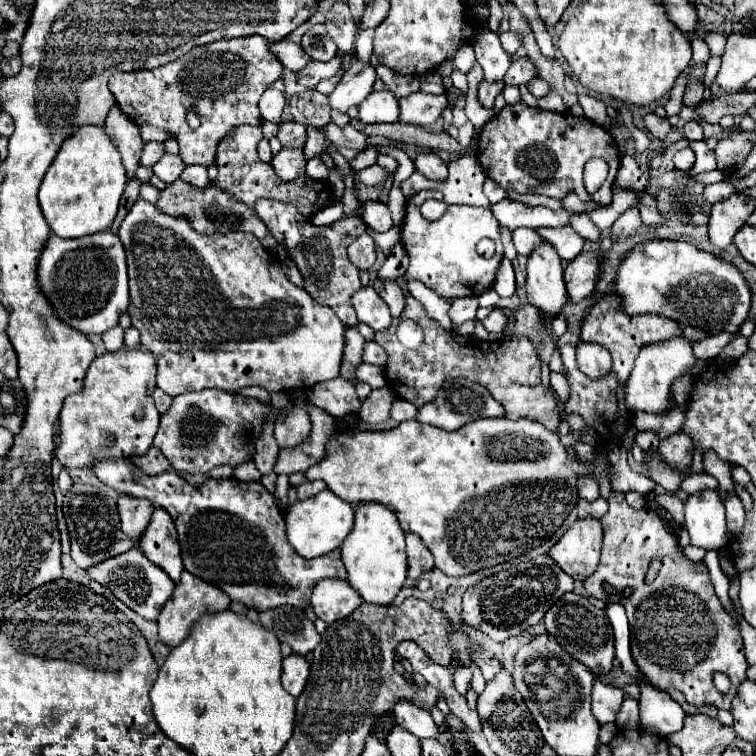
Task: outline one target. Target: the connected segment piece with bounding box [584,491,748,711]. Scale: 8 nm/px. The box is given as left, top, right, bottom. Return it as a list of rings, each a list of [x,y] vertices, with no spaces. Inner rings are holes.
[[[614,493],[608,497],[608,513],[600,519],[604,527],[604,543],[602,543],[602,555],[596,571],[584,581],[584,589],[588,595],[606,599],[608,591],[604,589],[604,583],[612,587],[610,595],[614,595],[622,605],[626,607],[628,621],[630,621],[630,645],[632,645],[632,659],[640,667],[640,671],[650,679],[650,683],[658,689],[674,687],[684,693],[686,701],[690,705],[714,705],[716,709],[728,709],[736,695],[738,683],[746,679],[746,657],[744,657],[744,645],[740,631],[734,623],[734,619],[724,611],[714,585],[708,575],[708,567],[704,561],[690,561],[676,535],[672,535],[656,511],[642,507],[632,509],[624,501],[624,493]],[[714,673],[724,673],[730,677],[732,685],[728,693],[720,693],[714,687]]]

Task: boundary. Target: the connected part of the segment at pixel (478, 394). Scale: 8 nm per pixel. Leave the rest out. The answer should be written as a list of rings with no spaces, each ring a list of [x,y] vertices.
[[[446,379],[442,389],[438,391],[438,397],[434,401],[426,403],[422,409],[418,409],[416,421],[436,425],[446,431],[454,431],[454,429],[464,427],[464,423],[476,421],[480,417],[502,417],[502,415],[504,415],[502,405],[480,383],[472,383],[472,381],[464,381],[464,379],[450,379],[450,381]]]

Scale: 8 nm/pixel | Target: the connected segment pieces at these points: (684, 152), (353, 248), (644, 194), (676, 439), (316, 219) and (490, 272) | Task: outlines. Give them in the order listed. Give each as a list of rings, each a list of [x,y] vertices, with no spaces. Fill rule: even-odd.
[[[684,147],[680,149],[676,155],[674,155],[674,167],[680,169],[680,171],[690,171],[692,165],[694,165],[694,151],[690,147]]]
[[[362,233],[356,241],[348,245],[348,259],[352,261],[352,265],[364,271],[368,271],[374,265],[376,247],[374,247],[374,239],[370,237],[370,233]]]
[[[646,189],[636,191],[636,193],[640,195],[640,202],[637,207],[640,211],[643,224],[652,227],[652,229],[656,229],[658,225],[664,225],[664,215],[658,213],[658,207],[656,207],[654,197]]]
[[[674,433],[660,443],[660,455],[662,459],[676,469],[686,469],[692,463],[692,453],[694,453],[694,441],[688,433]]]
[[[336,197],[330,205],[326,205],[326,209],[320,209],[310,221],[320,227],[320,225],[330,225],[338,221],[338,217],[344,217],[344,211],[342,211],[342,201]]]
[[[420,191],[406,203],[406,223],[402,229],[402,245],[410,255],[410,267],[406,271],[406,281],[418,279],[430,289],[438,291],[442,297],[458,299],[472,297],[488,291],[496,277],[498,265],[502,261],[502,241],[500,241],[500,223],[494,219],[492,211],[486,207],[468,207],[468,205],[448,205],[446,213],[438,221],[426,221],[420,213],[420,205],[426,199],[442,199],[440,191]],[[482,237],[490,237],[496,243],[496,253],[490,259],[484,259],[476,253],[476,243]]]

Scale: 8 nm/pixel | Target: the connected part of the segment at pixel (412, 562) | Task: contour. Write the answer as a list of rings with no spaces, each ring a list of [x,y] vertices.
[[[406,533],[406,553],[408,553],[408,577],[418,579],[422,573],[428,573],[434,569],[432,553],[422,545],[422,539],[418,535]]]

